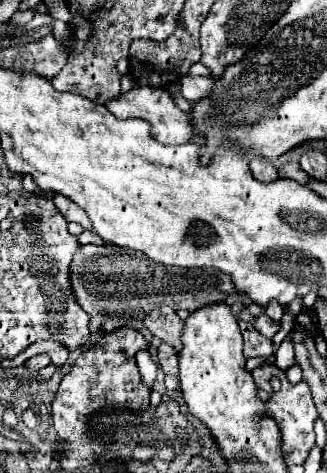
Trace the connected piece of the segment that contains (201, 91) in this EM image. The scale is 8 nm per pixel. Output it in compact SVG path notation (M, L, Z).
M183 77L181 81L181 95L187 101L199 101L213 93L213 79L211 77Z

